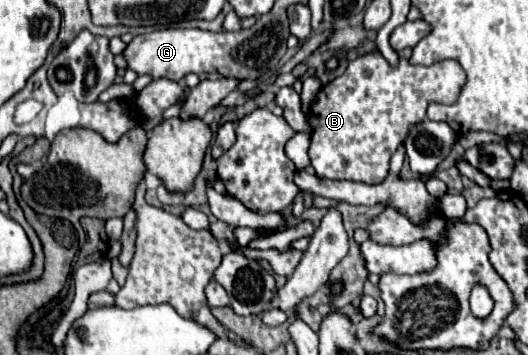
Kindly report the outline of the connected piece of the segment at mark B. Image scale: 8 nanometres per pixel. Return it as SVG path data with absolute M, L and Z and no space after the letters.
M378 52L358 56L352 60L342 76L334 82L322 86L316 96L316 102L310 108L308 120L312 126L312 144L310 144L310 162L316 170L316 176L330 180L354 180L364 184L380 184L390 170L390 156L408 136L412 124L422 122L426 116L426 106L430 102L452 104L464 86L466 74L454 60L442 60L432 66L412 66L408 60L402 60L398 68L392 68Z

